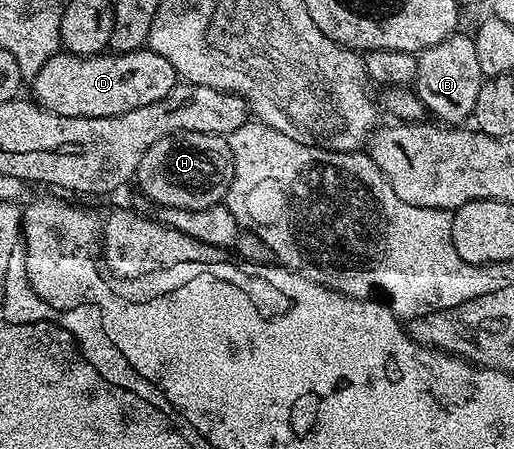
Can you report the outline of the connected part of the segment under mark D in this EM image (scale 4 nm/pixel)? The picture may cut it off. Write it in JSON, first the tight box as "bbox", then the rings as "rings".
{"bbox":[31,49,179,117],"rings":[[[142,49],[139,51],[118,51],[99,55],[70,55],[58,53],[41,66],[39,73],[31,81],[32,98],[44,111],[59,113],[63,117],[115,117],[119,113],[127,113],[131,109],[139,109],[139,105],[151,105],[151,101],[159,101],[171,93],[179,80],[171,64],[159,57],[159,53]]]}

